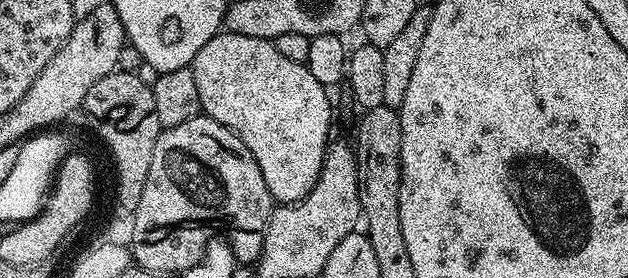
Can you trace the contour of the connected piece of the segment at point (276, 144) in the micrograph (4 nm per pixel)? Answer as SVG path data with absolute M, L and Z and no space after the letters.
M225 30L213 36L200 50L200 54L196 54L192 65L194 77L196 78L196 86L200 93L200 102L202 103L202 112L210 116L216 122L220 122L224 126L228 126L228 130L232 130L240 138L240 142L244 142L244 146L248 146L248 150L252 150L252 158L256 158L256 168L260 170L260 174L264 174L264 186L268 186L270 195L274 197L278 204L295 204L297 200L303 200L310 193L312 186L316 186L318 175L322 173L322 163L324 162L324 154L326 153L326 145L332 139L330 133L330 95L331 93L320 82L316 82L316 78L312 78L312 74L306 69L305 64L300 62L291 62L289 58L283 58L280 50L276 50L274 41L265 40L264 38L248 38L248 34L236 34L235 32L227 32Z

